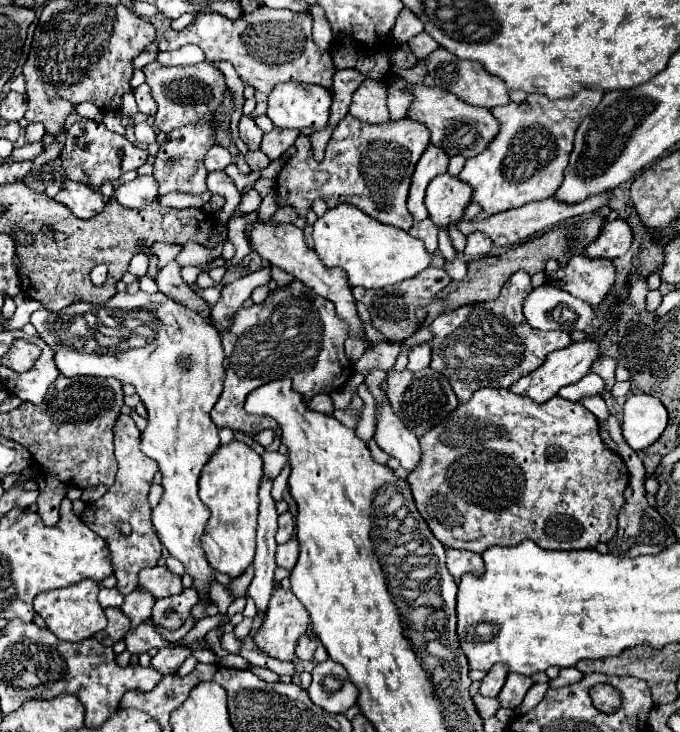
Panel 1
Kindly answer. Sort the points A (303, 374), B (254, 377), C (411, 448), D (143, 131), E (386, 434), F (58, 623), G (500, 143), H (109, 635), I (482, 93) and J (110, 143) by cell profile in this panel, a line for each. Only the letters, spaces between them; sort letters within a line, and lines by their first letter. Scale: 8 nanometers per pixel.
A B
C E
D
F
G
H
I
J

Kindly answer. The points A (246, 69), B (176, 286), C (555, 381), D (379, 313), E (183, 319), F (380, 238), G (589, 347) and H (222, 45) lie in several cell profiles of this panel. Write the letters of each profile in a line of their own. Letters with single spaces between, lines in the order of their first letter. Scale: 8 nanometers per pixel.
A H
B
C G
D
E
F

